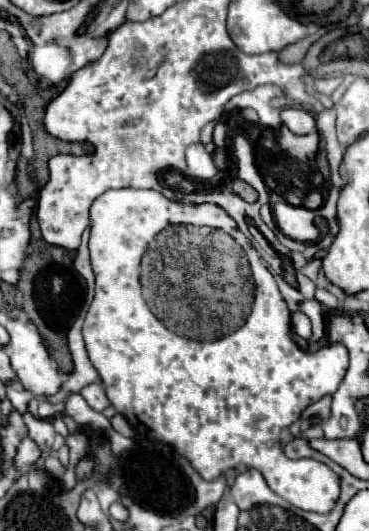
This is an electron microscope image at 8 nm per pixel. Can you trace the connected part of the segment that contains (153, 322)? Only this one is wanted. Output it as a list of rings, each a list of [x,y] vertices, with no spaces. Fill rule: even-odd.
[[[111,189],[93,201],[89,209],[89,225],[89,255],[95,273],[95,299],[85,317],[83,337],[89,359],[99,371],[105,393],[117,413],[121,413],[139,435],[147,433],[151,439],[171,445],[207,481],[223,475],[227,469],[237,465],[255,467],[265,475],[267,485],[297,509],[331,513],[339,499],[339,477],[319,461],[287,459],[279,445],[279,433],[283,427],[289,427],[293,421],[297,421],[301,411],[309,403],[321,399],[323,395],[335,393],[347,373],[347,347],[341,343],[331,343],[317,353],[307,353],[293,343],[289,335],[289,309],[277,289],[271,271],[261,263],[261,257],[257,255],[251,241],[237,229],[235,219],[231,219],[227,211],[215,203],[191,205],[171,201],[159,191]],[[179,223],[223,229],[241,243],[251,263],[255,279],[255,305],[247,317],[247,323],[223,339],[193,341],[171,333],[149,311],[141,295],[143,253],[147,249],[147,243],[151,243],[153,237],[165,227]]]

